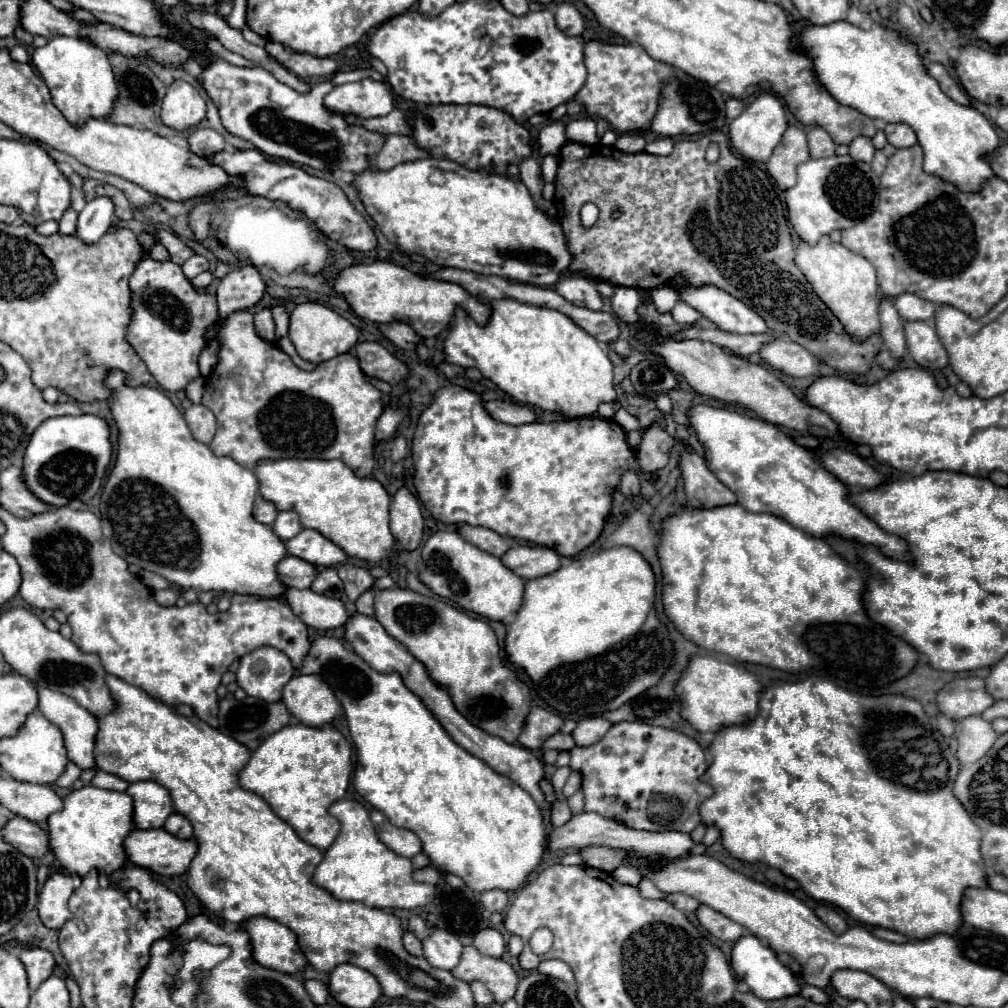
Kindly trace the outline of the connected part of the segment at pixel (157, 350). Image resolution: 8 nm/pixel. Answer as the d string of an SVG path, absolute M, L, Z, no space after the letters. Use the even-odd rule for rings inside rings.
M149 232L137 234L139 244L143 246L143 256L137 262L131 278L131 322L127 326L125 340L133 346L137 356L147 364L147 370L155 382L169 392L183 390L187 382L199 376L197 358L205 348L203 332L219 318L217 298L197 290L181 272L181 266L167 260L159 262L149 256L151 248L157 244L157 238ZM165 296L171 296L165 302Z

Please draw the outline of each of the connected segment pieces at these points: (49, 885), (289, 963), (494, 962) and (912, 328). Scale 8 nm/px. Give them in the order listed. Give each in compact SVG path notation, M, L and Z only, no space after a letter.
M53 874L47 878L43 890L39 892L39 904L37 904L39 918L47 928L57 930L71 918L67 900L73 890L75 890L73 876Z
M253 916L241 922L239 930L249 934L251 954L257 964L285 974L295 974L305 968L307 960L297 946L295 934L287 926L271 918Z
M465 946L459 964L451 970L451 974L467 984L479 980L483 982L491 994L495 996L497 1004L515 996L515 988L519 982L517 972L501 958L491 958L479 954L473 946Z
M915 320L915 322L905 322L903 326L905 326L907 350L921 368L927 368L933 372L947 366L949 356L943 344L939 342L939 336L931 322Z

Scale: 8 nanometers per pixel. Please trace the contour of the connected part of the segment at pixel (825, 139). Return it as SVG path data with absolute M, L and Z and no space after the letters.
M821 126L807 128L807 140L809 140L811 158L823 158L823 156L833 156L835 154L837 144L831 140L831 136Z

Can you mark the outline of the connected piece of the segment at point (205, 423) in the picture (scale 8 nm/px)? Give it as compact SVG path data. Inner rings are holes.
M193 404L191 408L185 410L185 422L191 428L195 440L209 444L217 432L217 420L213 416L213 412L201 404Z

